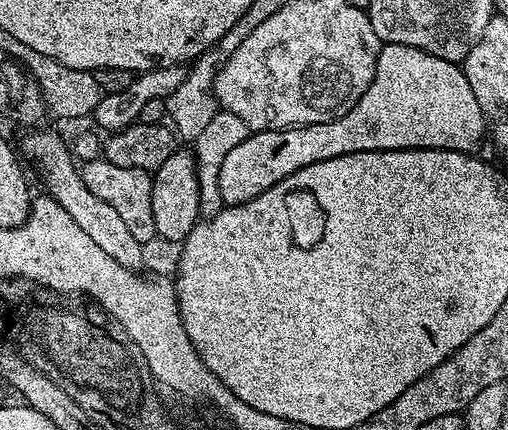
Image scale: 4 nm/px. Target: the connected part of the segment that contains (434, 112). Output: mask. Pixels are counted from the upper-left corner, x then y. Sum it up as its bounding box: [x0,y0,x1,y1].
[219,44,488,205]

